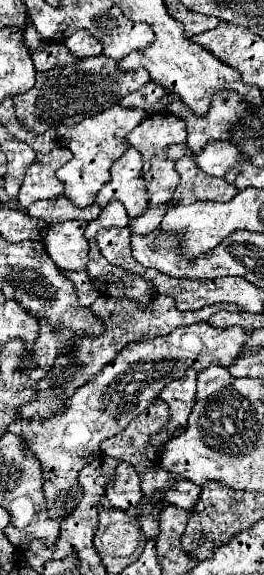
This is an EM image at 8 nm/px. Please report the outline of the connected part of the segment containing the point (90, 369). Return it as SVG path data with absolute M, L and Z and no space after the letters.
M157 295L147 307L139 307L137 301L131 299L113 299L113 297L97 297L97 301L91 305L91 311L95 315L99 315L99 319L107 325L105 335L97 337L97 339L81 339L77 347L73 347L71 353L67 355L59 355L53 363L53 369L37 383L37 391L35 391L35 399L25 403L19 409L19 419L17 421L31 421L31 419L39 419L45 421L49 417L59 415L65 409L67 399L79 389L83 387L93 375L97 375L97 371L101 371L107 363L113 361L113 357L131 341L137 339L147 339L147 337L157 337L157 335L167 335L171 333L175 327L179 325L193 325L197 321L207 321L215 311L219 309L227 309L227 311L241 311L233 305L211 305L211 307L203 307L199 311L191 311L191 313L181 313L175 307L175 301L171 297L163 297Z

